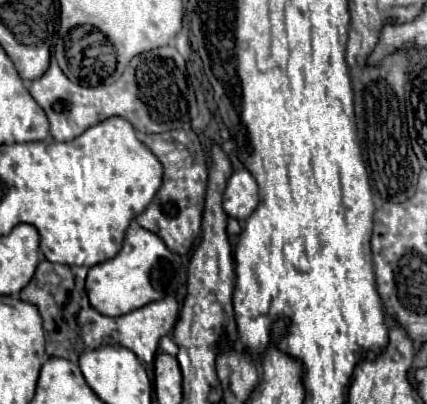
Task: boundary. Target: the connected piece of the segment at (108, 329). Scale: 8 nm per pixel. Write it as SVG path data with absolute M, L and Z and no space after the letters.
M164 298L164 300L158 300L158 302L150 302L150 304L146 304L138 310L132 310L124 316L118 316L118 324L116 324L114 318L100 314L92 306L90 308L80 308L80 312L76 314L76 322L78 322L78 328L80 328L80 338L82 338L86 348L96 350L98 346L124 346L124 348L132 350L146 364L154 362L160 338L166 336L168 332L172 332L176 320L178 320L178 304L176 304L174 298Z

